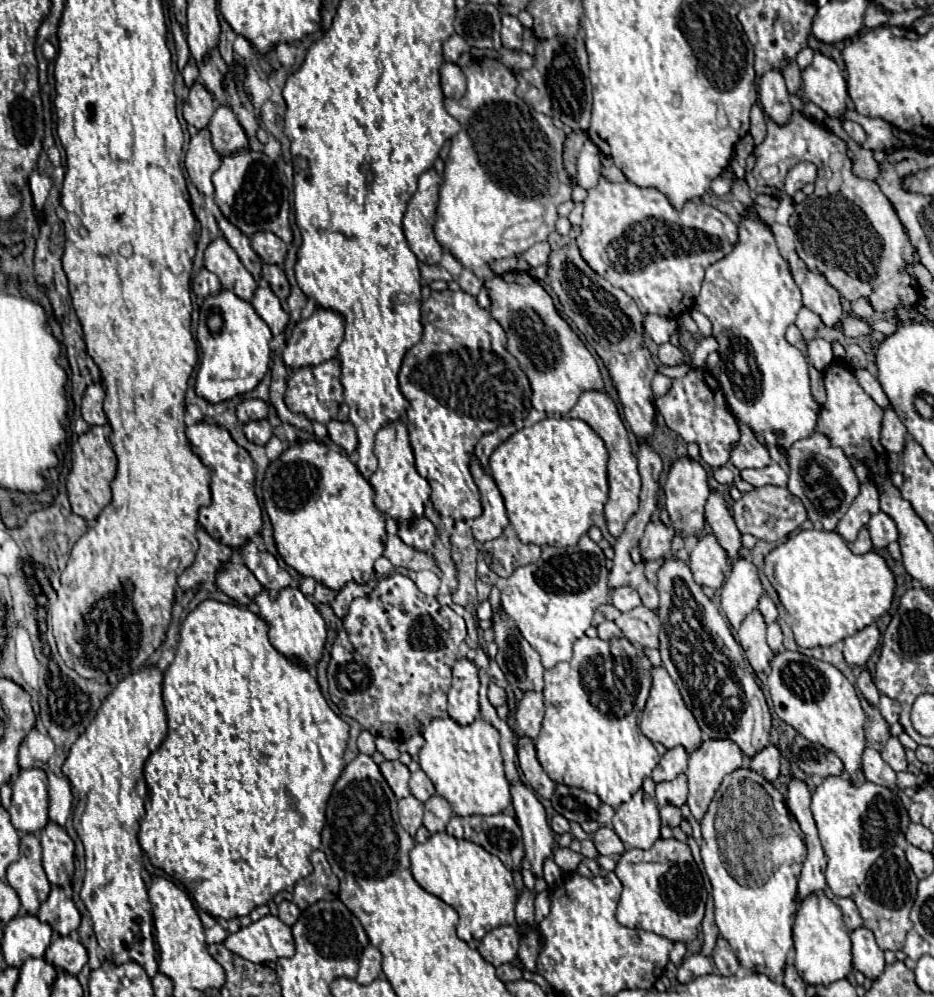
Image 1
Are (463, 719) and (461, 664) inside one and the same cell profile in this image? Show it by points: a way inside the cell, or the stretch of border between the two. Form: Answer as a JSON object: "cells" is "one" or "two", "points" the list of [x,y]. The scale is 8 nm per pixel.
{"cells":"one","points":[[468,709],[474,686]]}

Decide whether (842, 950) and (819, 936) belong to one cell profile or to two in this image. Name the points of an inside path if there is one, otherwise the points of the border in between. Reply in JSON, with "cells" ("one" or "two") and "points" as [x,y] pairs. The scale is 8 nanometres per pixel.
{"cells":"one","points":[[830,944]]}

